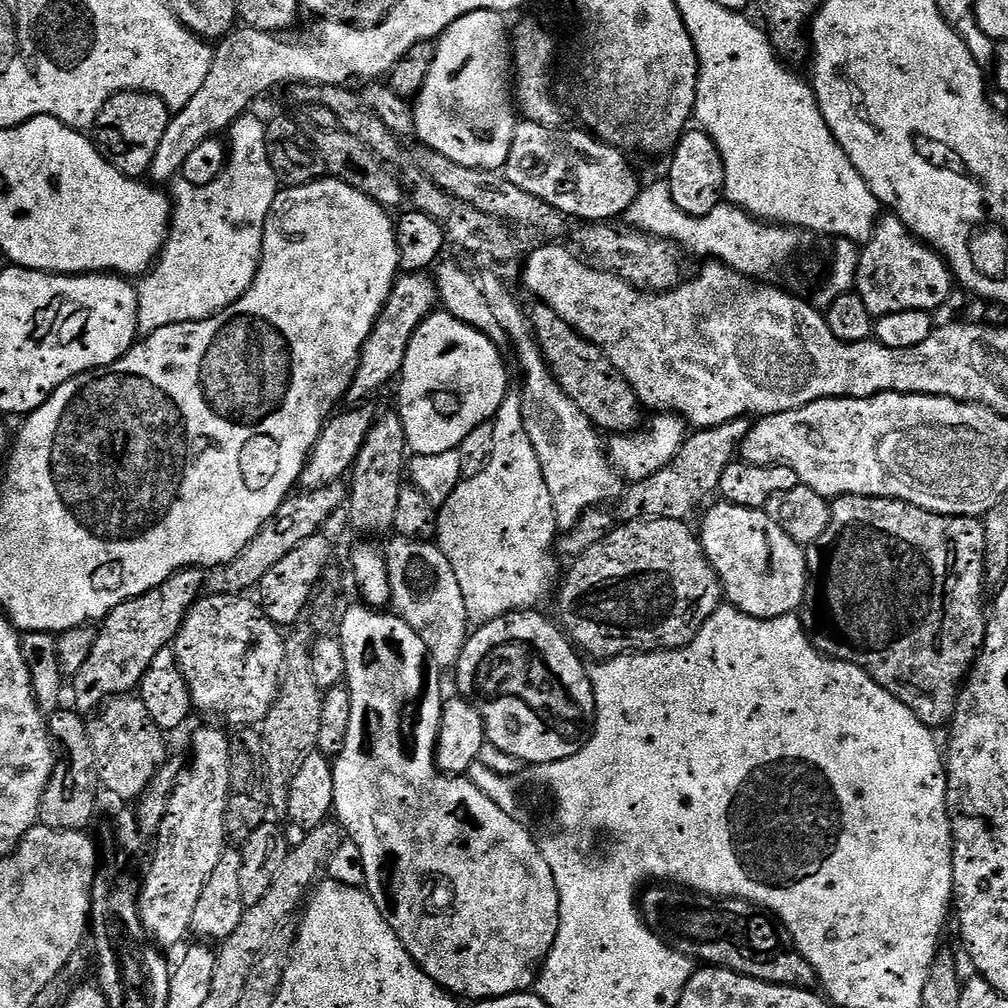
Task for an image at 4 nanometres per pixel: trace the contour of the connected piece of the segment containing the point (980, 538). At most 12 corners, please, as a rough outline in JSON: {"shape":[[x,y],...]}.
{"shape":[[841,496],[827,651],[939,730],[988,633],[983,519]]}

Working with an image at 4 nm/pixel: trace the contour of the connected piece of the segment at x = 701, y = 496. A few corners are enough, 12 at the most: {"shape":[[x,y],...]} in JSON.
{"shape":[[753,421],[693,431],[619,501],[620,520],[687,521]]}

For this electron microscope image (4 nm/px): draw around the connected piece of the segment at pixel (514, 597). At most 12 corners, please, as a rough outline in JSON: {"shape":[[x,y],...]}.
{"shape":[[524,402],[461,479],[438,543],[480,622],[560,576],[556,503]]}

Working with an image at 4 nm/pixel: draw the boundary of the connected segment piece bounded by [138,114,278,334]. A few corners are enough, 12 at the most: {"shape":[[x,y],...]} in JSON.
{"shape":[[266,124],[184,193],[138,284],[141,333],[252,287],[278,195]]}

